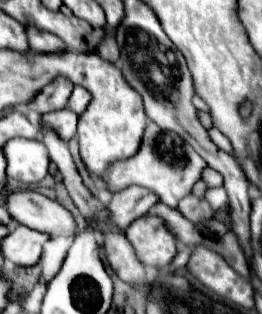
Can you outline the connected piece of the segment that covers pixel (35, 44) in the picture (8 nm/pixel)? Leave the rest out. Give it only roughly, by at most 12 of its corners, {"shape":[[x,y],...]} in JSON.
{"shape":[[28,28],[32,50],[56,54],[68,50],[60,38]]}

